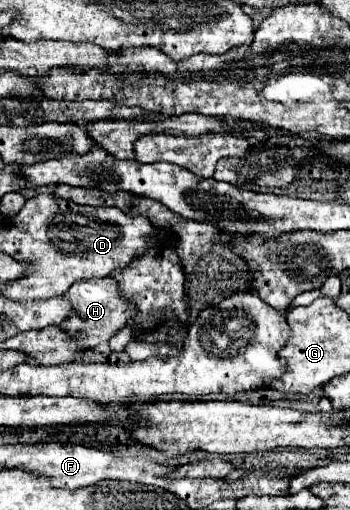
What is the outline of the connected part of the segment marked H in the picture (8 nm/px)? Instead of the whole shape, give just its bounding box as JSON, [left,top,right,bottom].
[58,276,134,350]

